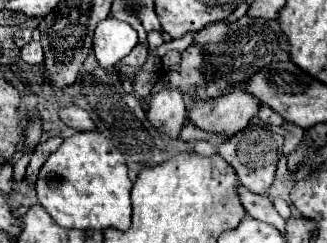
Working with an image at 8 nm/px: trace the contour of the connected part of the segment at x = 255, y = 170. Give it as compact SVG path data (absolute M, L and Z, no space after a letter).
M250 123L246 129L236 133L228 143L222 143L218 147L218 153L222 155L222 159L226 159L234 167L234 171L238 171L238 179L248 191L252 191L256 195L262 195L274 183L276 163L278 163L280 153L282 153L282 145L284 145L282 135L270 131L270 129L262 127L262 125Z

